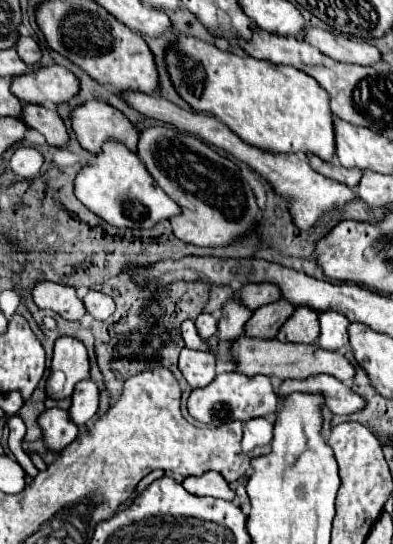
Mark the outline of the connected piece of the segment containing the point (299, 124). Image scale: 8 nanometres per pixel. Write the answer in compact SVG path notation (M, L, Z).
M177 34L177 46L167 48L165 66L175 92L193 110L213 114L247 144L275 154L313 152L321 160L331 162L335 132L329 94L305 72L219 50L215 44L187 34Z

